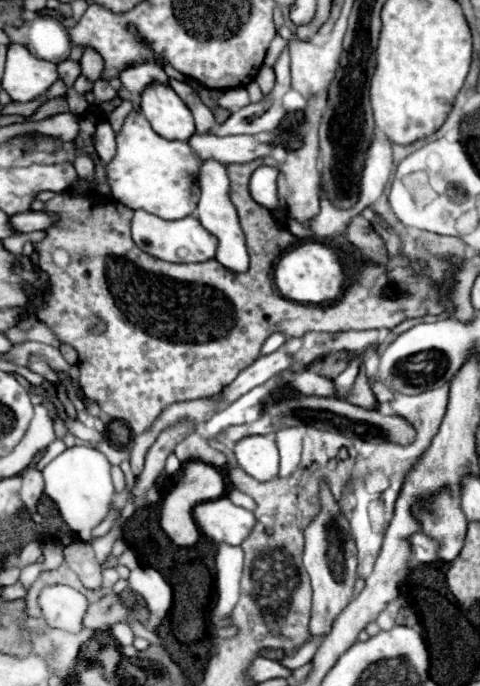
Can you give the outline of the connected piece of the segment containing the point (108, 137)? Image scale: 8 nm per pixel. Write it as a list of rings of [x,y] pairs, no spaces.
[[[100,122],[96,126],[96,142],[94,148],[102,160],[102,164],[112,162],[114,154],[116,154],[116,142],[114,142],[114,130],[110,128],[108,122]]]

